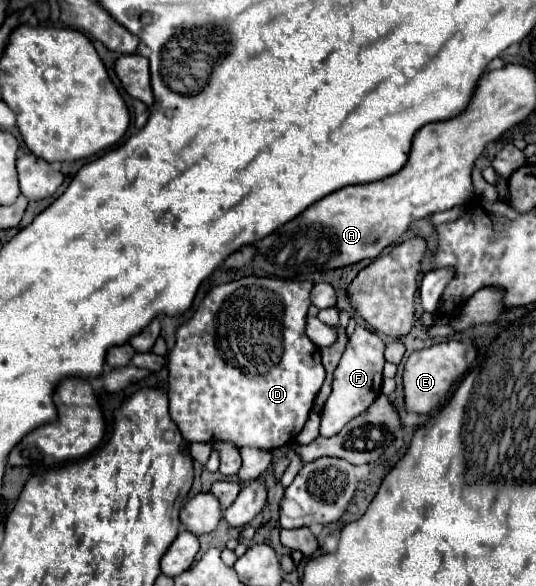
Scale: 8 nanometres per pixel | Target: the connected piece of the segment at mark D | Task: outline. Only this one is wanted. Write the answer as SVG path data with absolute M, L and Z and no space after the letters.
M243 277L217 285L205 295L195 315L177 329L175 347L169 353L169 411L185 439L191 443L229 441L239 449L257 447L267 451L295 441L325 379L319 347L305 335L313 286L309 280Z

